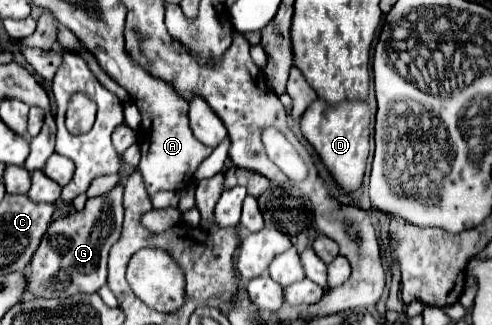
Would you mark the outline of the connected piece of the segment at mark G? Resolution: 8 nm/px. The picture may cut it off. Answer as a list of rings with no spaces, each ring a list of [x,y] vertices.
[[[124,183],[110,193],[86,201],[80,213],[60,217],[50,223],[26,271],[26,291],[30,299],[64,299],[76,293],[94,293],[106,283],[108,251],[122,233],[122,193]]]

